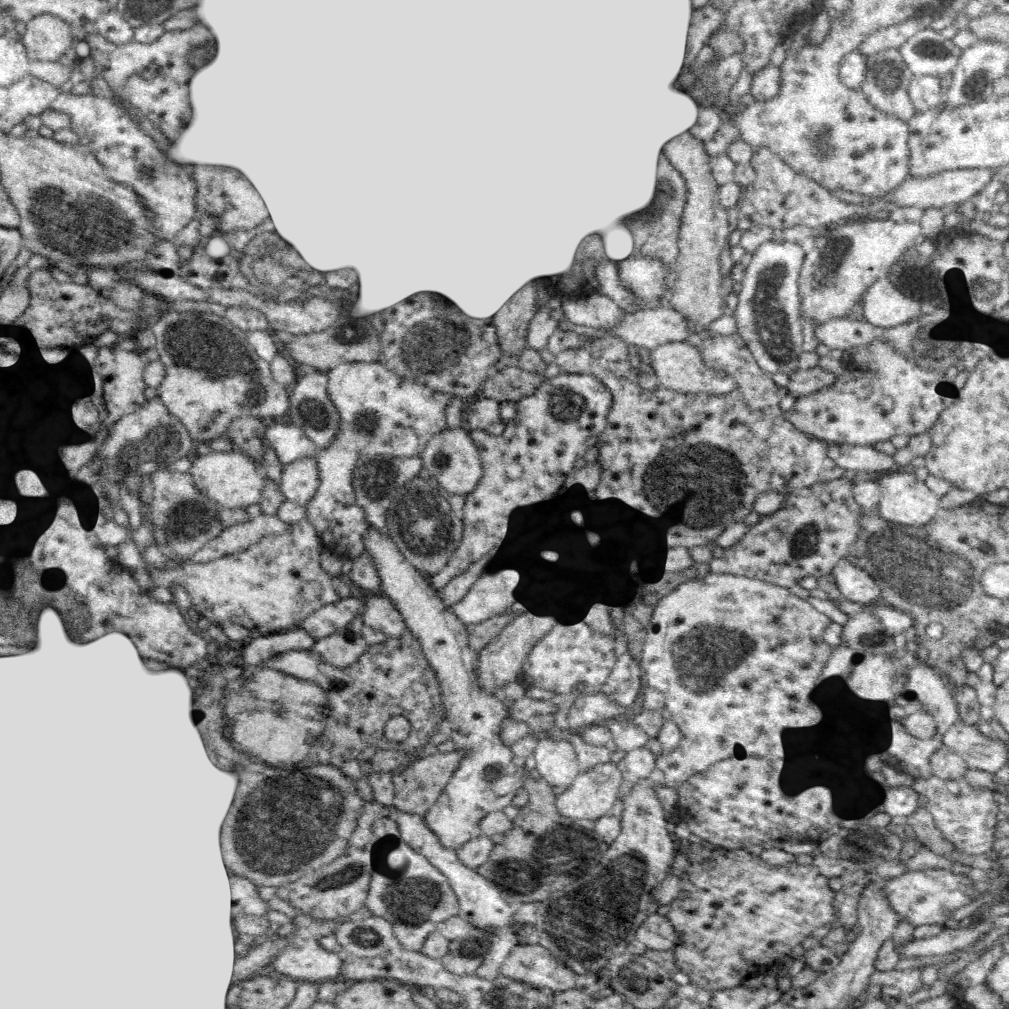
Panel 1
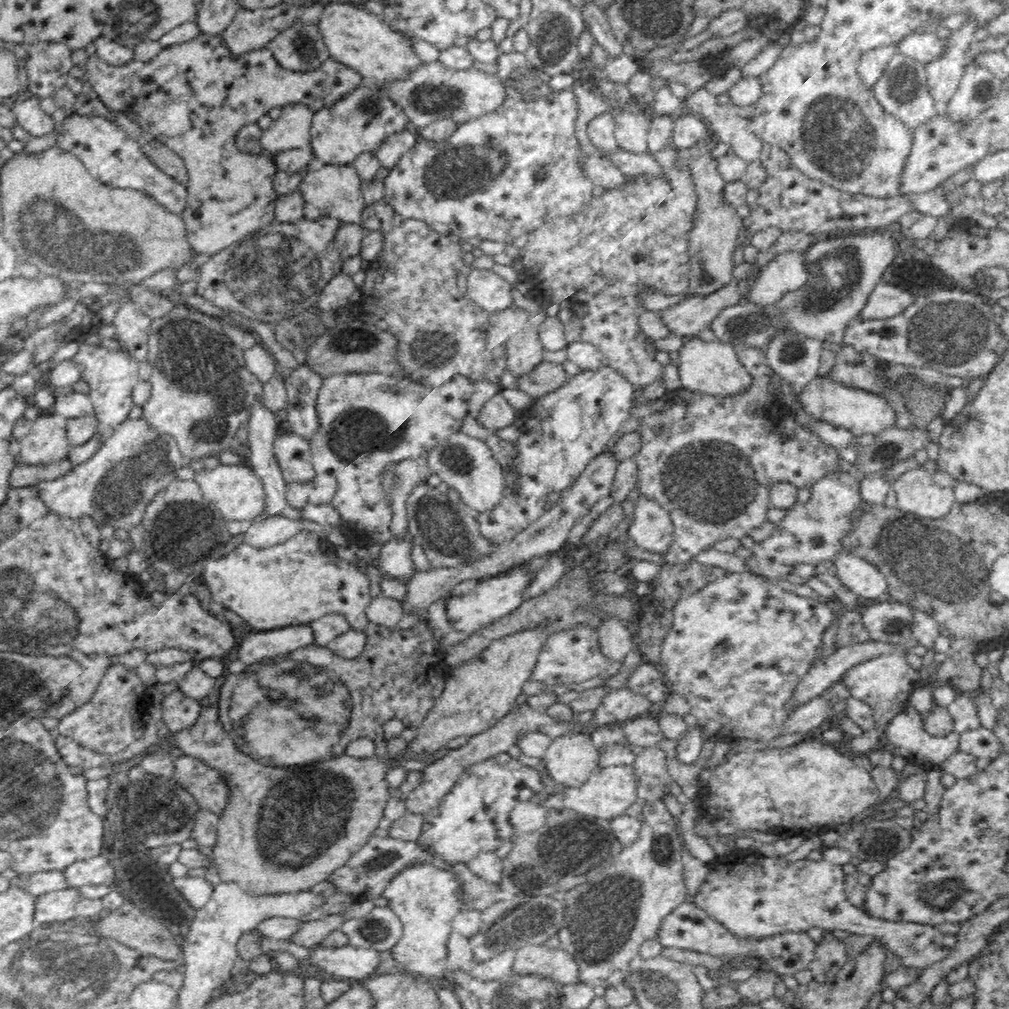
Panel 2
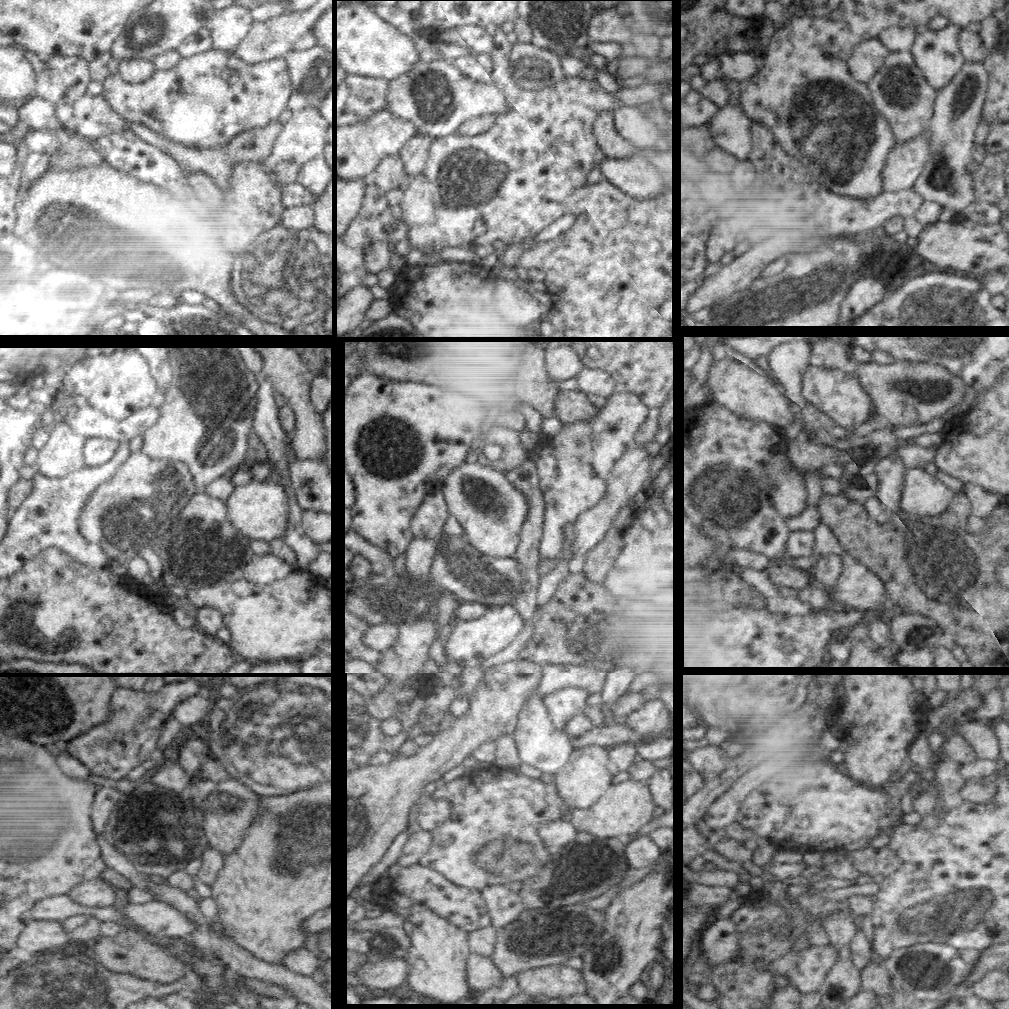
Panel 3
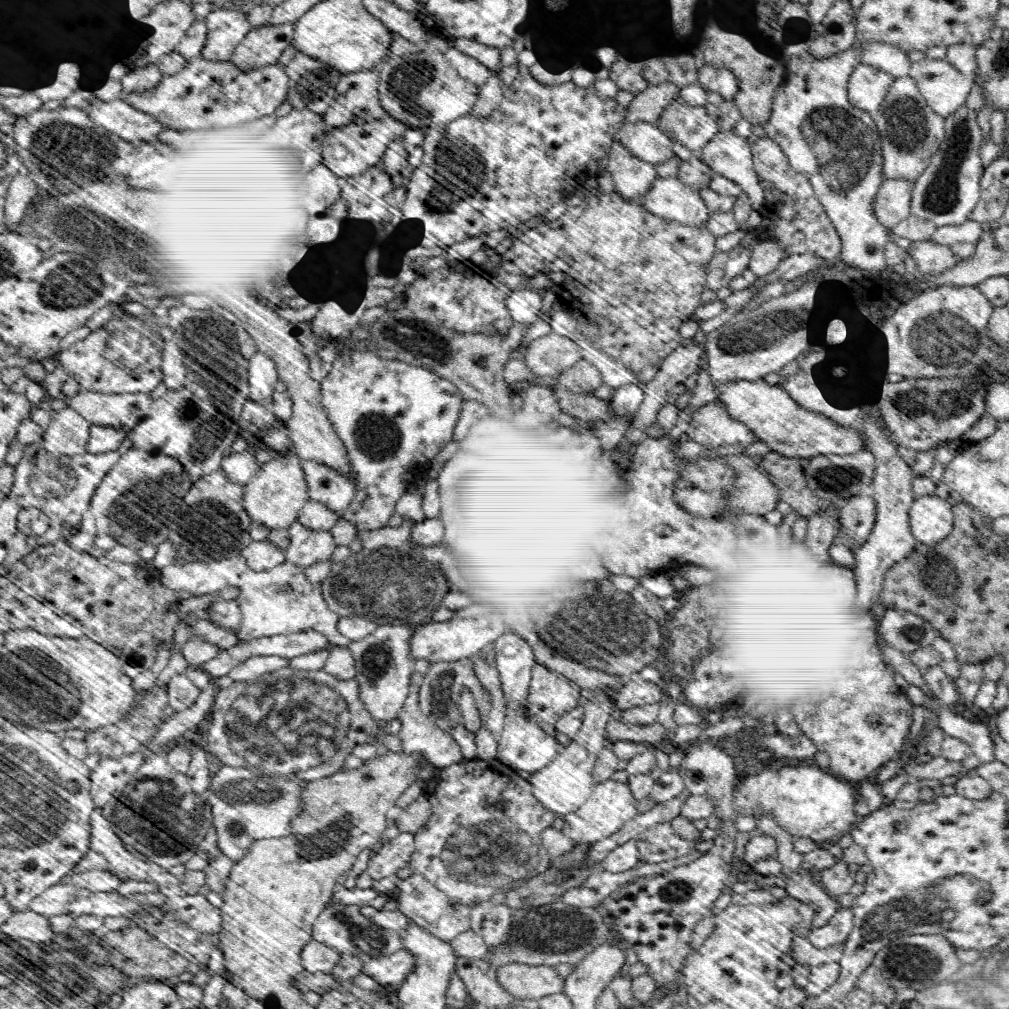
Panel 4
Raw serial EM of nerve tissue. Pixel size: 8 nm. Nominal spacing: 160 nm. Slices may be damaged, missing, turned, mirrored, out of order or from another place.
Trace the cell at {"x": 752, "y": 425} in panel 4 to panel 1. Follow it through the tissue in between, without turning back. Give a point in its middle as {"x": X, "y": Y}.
{"x": 679, "y": 368}

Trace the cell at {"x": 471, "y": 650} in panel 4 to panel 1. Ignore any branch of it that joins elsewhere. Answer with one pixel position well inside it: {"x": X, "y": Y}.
{"x": 498, "y": 589}

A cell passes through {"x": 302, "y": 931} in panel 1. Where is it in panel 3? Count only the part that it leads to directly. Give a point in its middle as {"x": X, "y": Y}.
{"x": 392, "y": 974}

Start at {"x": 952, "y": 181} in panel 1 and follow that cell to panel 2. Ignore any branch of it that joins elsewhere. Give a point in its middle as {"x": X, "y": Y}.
{"x": 996, "y": 166}

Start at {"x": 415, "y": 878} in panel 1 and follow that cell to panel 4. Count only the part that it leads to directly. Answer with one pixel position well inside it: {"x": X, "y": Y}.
{"x": 423, "y": 995}

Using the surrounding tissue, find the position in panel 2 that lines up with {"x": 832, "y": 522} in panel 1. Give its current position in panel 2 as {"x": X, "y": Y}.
{"x": 841, "y": 514}

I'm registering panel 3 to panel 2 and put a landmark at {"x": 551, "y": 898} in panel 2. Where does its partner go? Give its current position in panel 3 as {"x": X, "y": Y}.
{"x": 561, "y": 910}

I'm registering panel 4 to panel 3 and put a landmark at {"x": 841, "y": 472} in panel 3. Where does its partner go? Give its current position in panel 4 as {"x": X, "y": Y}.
{"x": 822, "y": 469}

